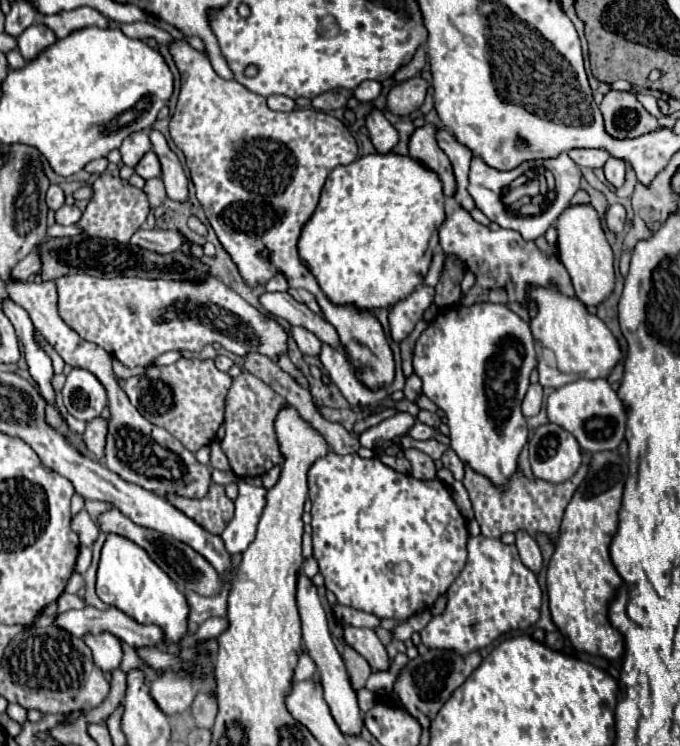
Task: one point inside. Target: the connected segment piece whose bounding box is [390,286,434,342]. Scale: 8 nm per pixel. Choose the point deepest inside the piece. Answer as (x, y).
(403, 316)

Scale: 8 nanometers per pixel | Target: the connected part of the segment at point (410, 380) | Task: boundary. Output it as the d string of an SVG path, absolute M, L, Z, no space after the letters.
M410 374L408 378L406 378L406 386L404 386L404 396L410 400L410 402L418 402L418 398L420 398L420 376L416 376L416 374Z

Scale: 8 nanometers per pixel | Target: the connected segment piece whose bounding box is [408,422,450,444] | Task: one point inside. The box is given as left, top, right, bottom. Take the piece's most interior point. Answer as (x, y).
(419, 431)

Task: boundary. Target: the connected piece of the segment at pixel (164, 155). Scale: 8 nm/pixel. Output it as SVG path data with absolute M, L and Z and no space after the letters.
M156 128L150 130L150 142L152 142L152 150L156 152L156 156L162 164L162 180L166 184L168 198L184 202L188 196L188 178L182 170L178 156L168 148L166 138Z

